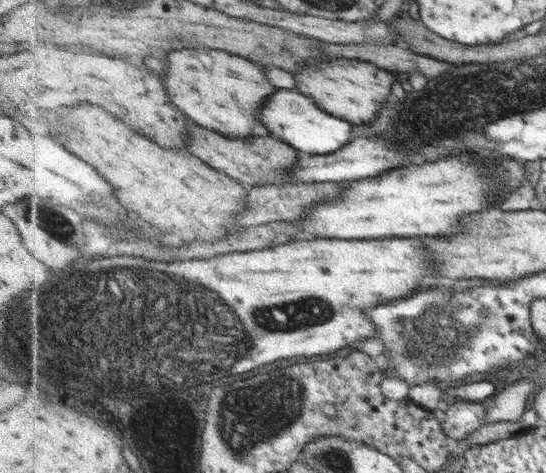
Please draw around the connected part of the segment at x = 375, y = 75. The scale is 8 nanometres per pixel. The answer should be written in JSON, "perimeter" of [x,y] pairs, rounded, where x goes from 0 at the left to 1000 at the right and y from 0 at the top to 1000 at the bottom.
{"perimeter":[[[656,125],[612,127],[590,131],[586,140],[557,140],[540,161],[544,190],[560,203],[573,205],[579,220],[612,245],[632,249],[637,258],[665,264],[687,256],[692,233],[720,205],[720,178],[733,165],[722,165],[714,150],[696,144],[679,131]]]}

